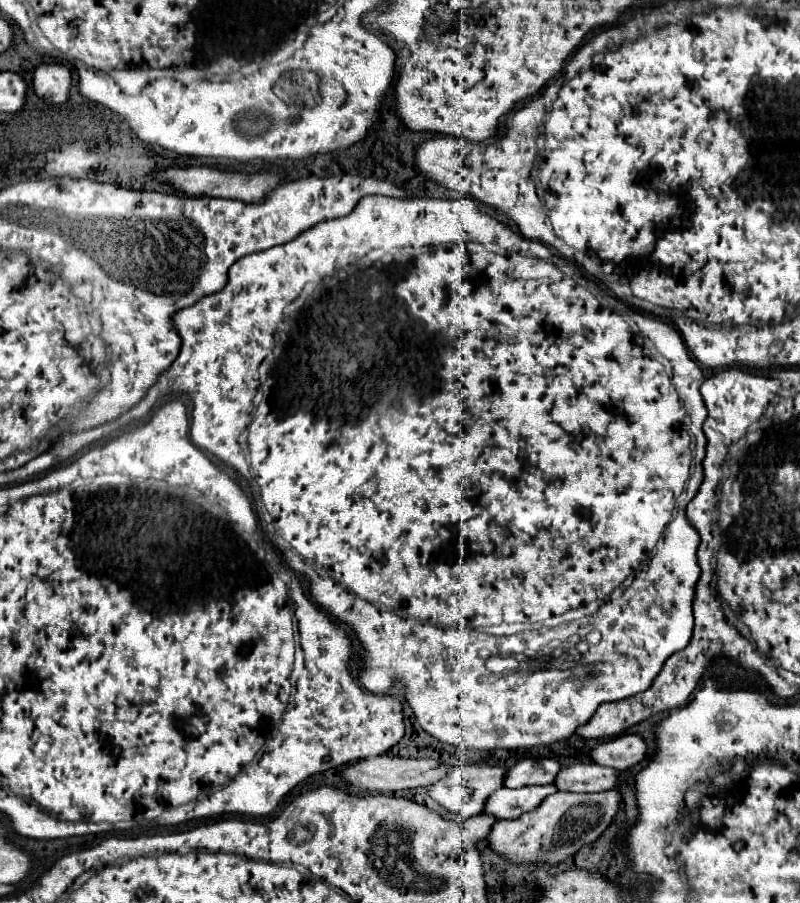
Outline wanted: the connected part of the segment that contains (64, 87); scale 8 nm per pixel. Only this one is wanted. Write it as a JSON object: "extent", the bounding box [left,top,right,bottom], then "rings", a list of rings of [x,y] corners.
{"extent":[34,64,72,104],"rings":[[[44,64],[34,72],[34,92],[52,104],[66,102],[72,76],[64,64]]]}

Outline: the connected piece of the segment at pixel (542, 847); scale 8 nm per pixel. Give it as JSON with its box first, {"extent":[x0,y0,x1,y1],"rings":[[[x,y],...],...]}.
{"extent":[488,788,622,866],"rings":[[[616,788],[598,794],[556,792],[548,796],[540,804],[540,808],[526,812],[516,820],[498,820],[488,836],[488,842],[492,850],[506,856],[510,862],[556,866],[572,858],[584,844],[590,844],[596,838],[600,838],[600,834],[612,824],[612,818],[620,808],[620,802],[622,798]]]}

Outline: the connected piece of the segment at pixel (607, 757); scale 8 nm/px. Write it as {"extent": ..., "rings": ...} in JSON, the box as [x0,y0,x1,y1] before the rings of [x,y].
{"extent":[592,734,648,770],"rings":[[[622,734],[610,742],[602,742],[592,750],[592,760],[600,766],[626,770],[640,764],[648,754],[646,740],[640,734]]]}

